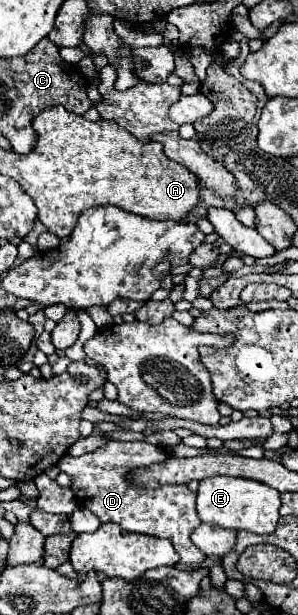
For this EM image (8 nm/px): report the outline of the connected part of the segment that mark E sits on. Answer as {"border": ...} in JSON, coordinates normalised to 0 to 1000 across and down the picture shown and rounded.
{"border":[[[705,776],[705,779],[678,779],[664,792],[658,831],[671,847],[698,854],[906,870],[919,867],[926,850],[940,844],[933,828],[940,828],[940,802],[919,792],[899,792],[872,782],[792,779],[792,776]]]}

